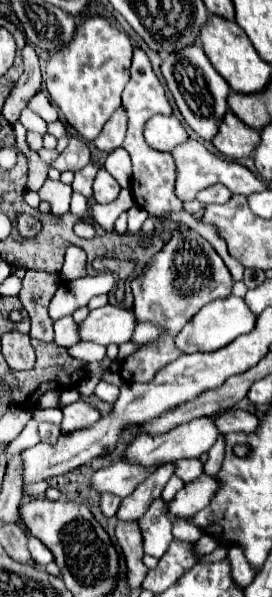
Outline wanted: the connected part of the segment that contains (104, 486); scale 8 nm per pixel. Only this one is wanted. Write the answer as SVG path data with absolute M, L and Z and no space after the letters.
M118 460L116 464L110 464L92 476L92 484L98 494L116 494L120 498L126 498L136 490L140 482L144 482L154 468L136 468L134 464L128 464L128 460Z

